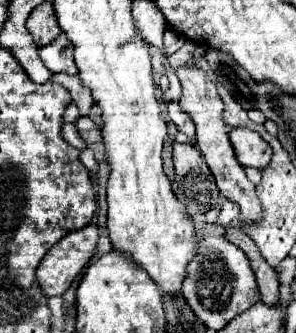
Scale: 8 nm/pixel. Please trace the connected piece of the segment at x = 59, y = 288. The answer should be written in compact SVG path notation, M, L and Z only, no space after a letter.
M89 224L69 232L49 254L45 254L37 270L37 280L47 296L61 296L73 284L95 254L97 238L97 226Z

